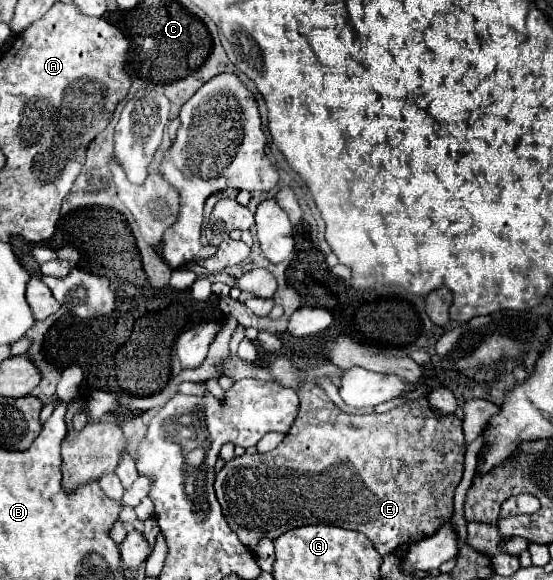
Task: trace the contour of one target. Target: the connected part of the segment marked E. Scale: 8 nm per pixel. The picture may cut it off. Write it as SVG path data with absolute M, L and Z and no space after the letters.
M307 379L307 383L299 389L299 399L301 399L301 407L299 407L299 415L293 421L289 433L285 435L285 439L279 443L277 449L273 449L271 453L255 453L255 455L241 455L235 457L233 461L229 461L215 479L215 493L217 499L223 507L223 515L229 523L229 527L237 533L237 537L241 539L241 543L245 545L257 545L261 539L277 539L283 533L287 533L289 529L301 527L301 525L313 525L313 523L323 523L323 525L337 525L343 529L355 529L365 533L371 543L375 545L375 549L385 555L385 553L393 553L397 547L405 547L405 545L413 545L417 541L421 541L423 537L435 533L435 529L439 529L439 525L445 525L451 515L453 515L453 491L461 481L463 475L463 441L447 441L447 437L439 431L437 427L437 415L429 409L425 399L419 401L411 401L405 405L399 405L387 413L377 413L377 415L351 415L341 411L339 407L335 407L335 403L327 397L327 393L315 385L313 379Z

